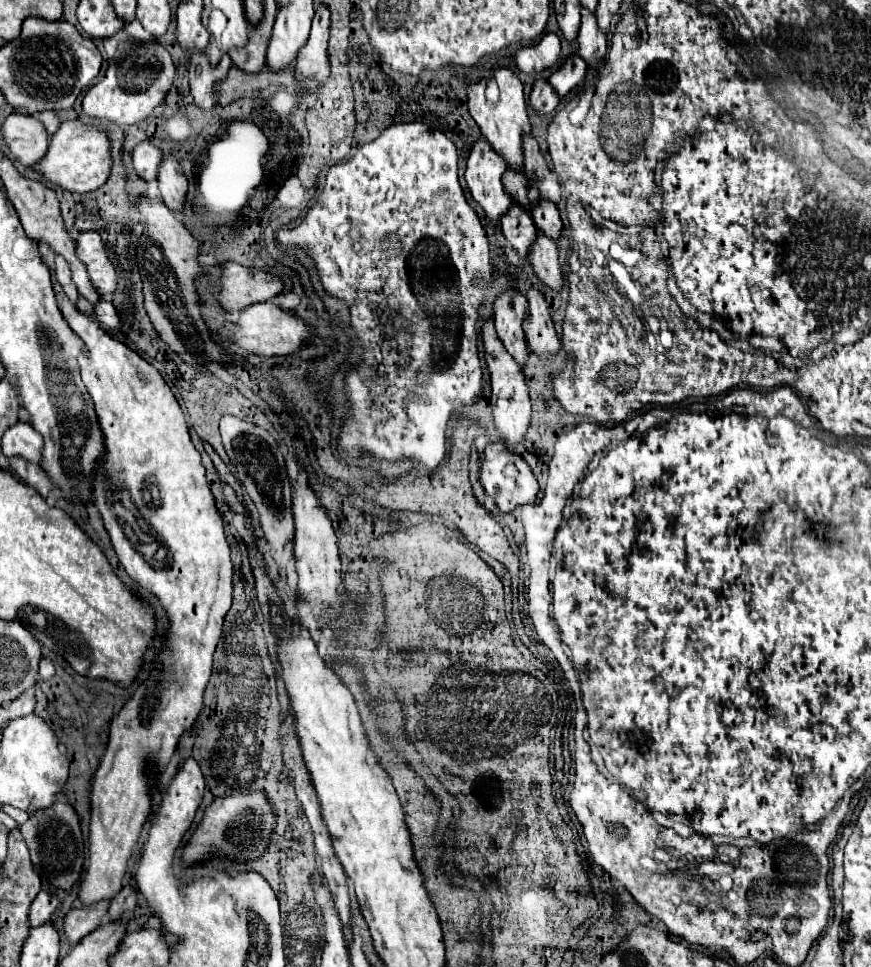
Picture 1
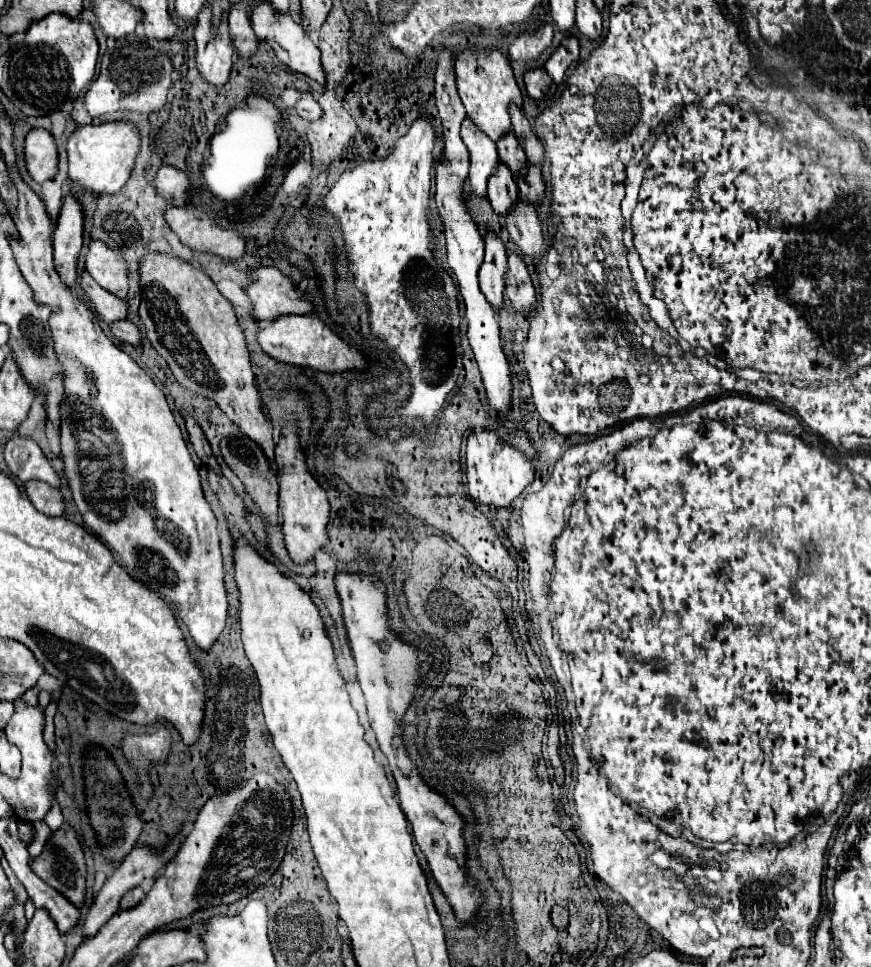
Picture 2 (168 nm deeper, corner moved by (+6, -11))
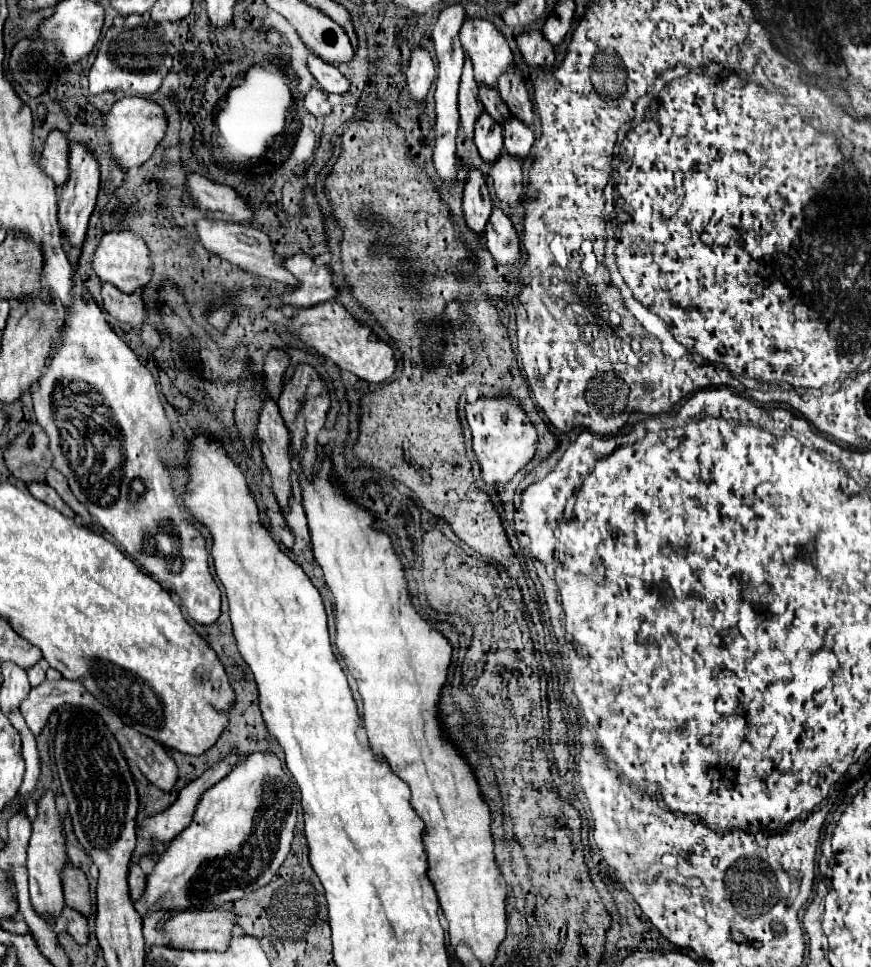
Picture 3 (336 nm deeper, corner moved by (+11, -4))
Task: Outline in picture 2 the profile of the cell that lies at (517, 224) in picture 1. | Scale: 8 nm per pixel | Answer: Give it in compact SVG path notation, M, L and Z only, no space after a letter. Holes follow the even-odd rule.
M498 162L496 174L488 180L488 200L492 208L498 214L506 214L506 210L516 202L518 188L514 182L514 174L504 166L504 162Z

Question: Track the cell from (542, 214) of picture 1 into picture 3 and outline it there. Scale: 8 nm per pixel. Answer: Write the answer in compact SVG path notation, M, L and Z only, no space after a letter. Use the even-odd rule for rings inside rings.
M511 117L511 123L507 123L507 127L503 129L503 137L505 137L507 155L517 157L521 161L525 161L529 157L535 137L527 125L523 125L519 119Z

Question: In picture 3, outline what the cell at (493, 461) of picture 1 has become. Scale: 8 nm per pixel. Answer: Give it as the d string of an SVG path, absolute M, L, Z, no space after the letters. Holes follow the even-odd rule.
M511 397L505 399L477 399L467 405L467 423L473 435L473 453L481 467L481 479L485 485L507 485L519 469L523 469L535 455L537 433L523 413L523 409Z

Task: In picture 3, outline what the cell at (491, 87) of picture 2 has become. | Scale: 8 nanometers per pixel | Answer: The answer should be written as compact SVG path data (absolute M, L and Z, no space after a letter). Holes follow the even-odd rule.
M469 19L463 23L459 39L465 57L473 63L477 85L493 89L497 79L513 69L513 55L507 39L495 29L493 23L483 19Z

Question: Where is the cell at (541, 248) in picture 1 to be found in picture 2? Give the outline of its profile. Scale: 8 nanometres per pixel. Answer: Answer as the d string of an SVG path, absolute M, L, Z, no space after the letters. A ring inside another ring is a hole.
M518 198L516 206L506 214L506 228L512 242L526 254L536 256L542 250L542 228L536 216L536 208Z

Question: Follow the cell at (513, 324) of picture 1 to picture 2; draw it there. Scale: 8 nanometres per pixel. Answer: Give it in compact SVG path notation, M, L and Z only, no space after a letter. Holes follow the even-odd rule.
M486 230L486 258L480 266L480 288L494 308L502 306L504 298L504 268L506 268L506 246L496 232Z

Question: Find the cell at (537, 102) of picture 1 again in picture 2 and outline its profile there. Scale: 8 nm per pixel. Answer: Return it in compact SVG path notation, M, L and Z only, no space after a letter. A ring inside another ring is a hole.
M530 68L524 74L524 82L526 82L528 96L534 100L542 100L544 90L548 90L552 84L552 78L548 78L548 72L544 68Z

